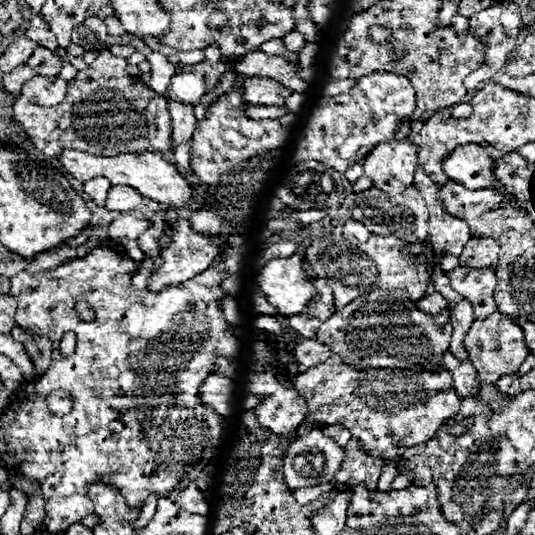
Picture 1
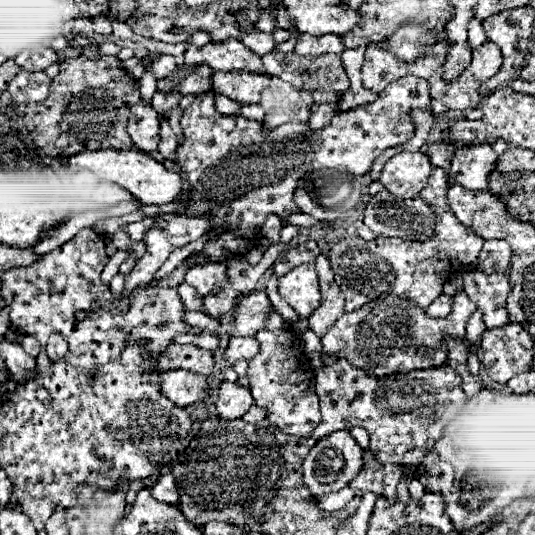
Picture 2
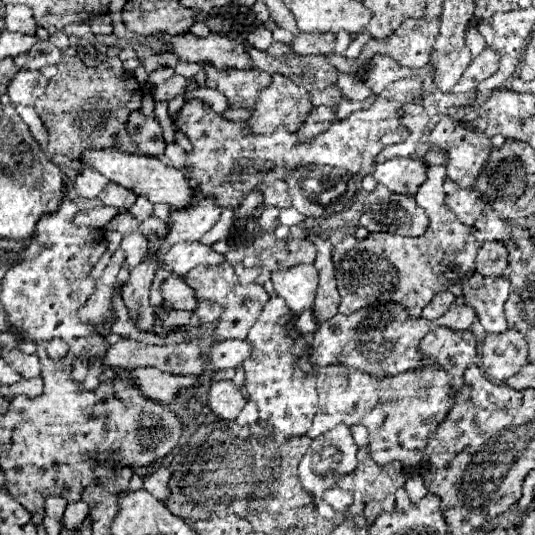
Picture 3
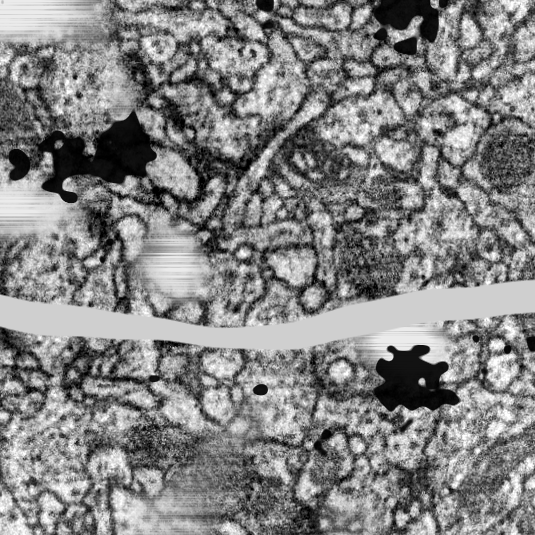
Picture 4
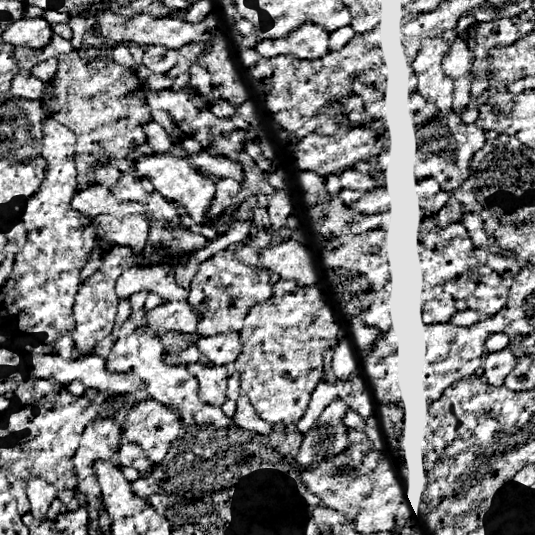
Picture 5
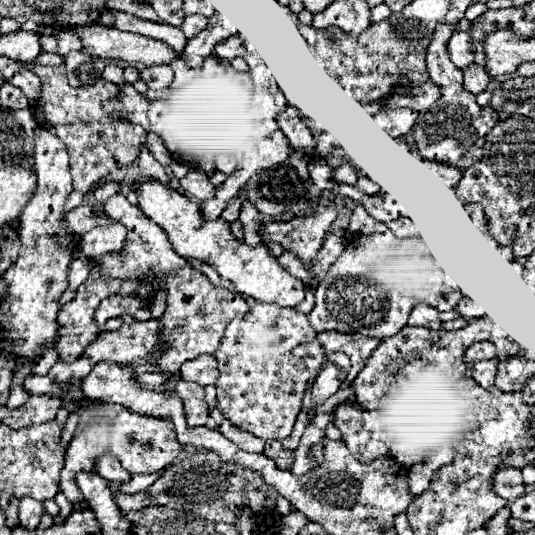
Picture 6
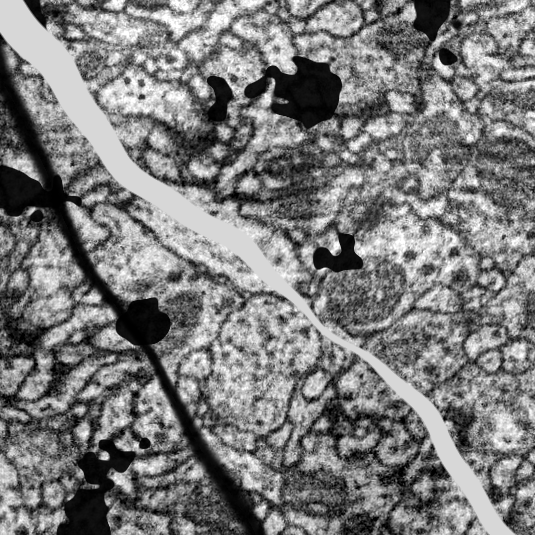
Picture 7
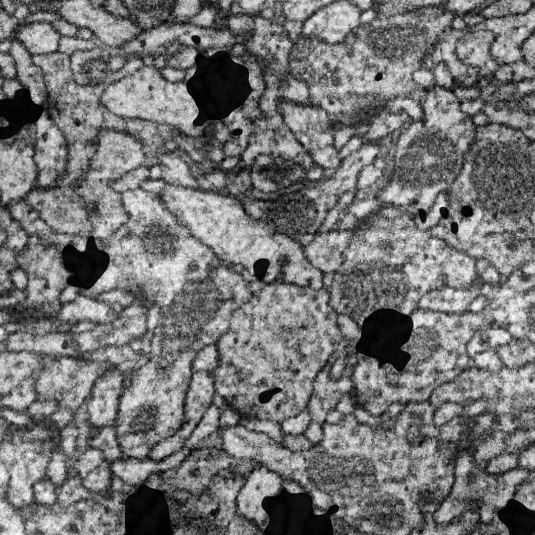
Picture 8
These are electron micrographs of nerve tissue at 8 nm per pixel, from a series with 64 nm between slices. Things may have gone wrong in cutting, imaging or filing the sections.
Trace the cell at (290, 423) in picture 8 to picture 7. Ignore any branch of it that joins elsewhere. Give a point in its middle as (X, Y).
(279, 439)

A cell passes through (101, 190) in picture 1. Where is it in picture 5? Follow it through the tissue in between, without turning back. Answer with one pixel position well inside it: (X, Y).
(107, 177)

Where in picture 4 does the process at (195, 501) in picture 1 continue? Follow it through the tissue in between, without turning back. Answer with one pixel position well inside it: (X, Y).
(153, 480)

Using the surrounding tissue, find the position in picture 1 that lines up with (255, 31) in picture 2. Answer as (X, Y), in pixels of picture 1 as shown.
(279, 38)

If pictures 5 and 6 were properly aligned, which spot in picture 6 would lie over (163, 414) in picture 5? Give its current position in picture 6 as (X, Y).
(152, 433)

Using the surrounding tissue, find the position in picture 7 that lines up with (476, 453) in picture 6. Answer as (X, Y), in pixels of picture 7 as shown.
(478, 446)

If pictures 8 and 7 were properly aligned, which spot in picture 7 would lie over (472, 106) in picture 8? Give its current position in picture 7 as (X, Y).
(472, 104)

